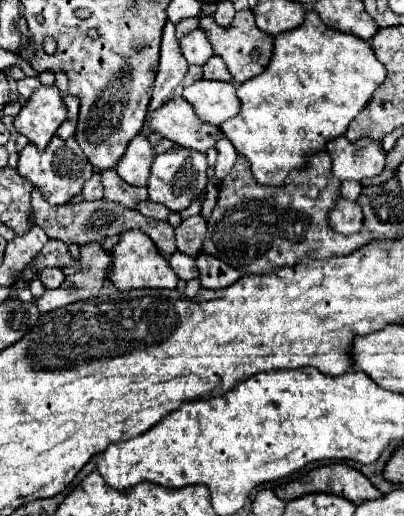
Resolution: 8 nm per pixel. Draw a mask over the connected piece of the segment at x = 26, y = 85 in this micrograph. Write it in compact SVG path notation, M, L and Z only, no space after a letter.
M35 76L35 78L23 78L23 80L17 82L17 90L19 90L19 94L21 94L25 100L29 100L29 94L33 94L33 90L37 90L39 86L41 86L41 82L39 82L37 76Z

